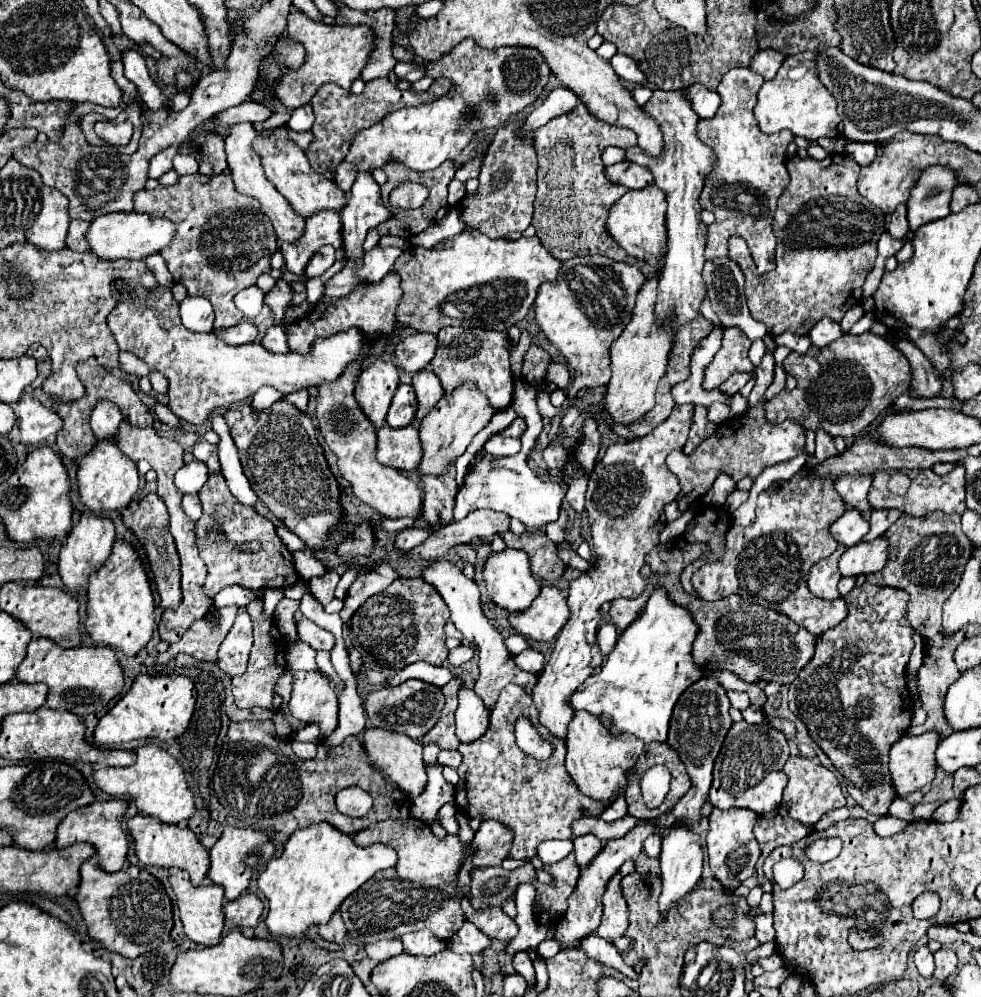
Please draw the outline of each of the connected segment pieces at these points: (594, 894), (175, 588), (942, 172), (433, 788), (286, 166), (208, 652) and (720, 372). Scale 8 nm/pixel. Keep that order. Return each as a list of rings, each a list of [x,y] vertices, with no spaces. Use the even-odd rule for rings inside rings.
[[[646,821],[642,825],[638,825],[636,829],[632,829],[626,837],[622,839],[610,839],[608,843],[604,843],[602,851],[590,861],[588,867],[580,869],[580,877],[578,877],[578,883],[576,883],[576,889],[574,893],[568,897],[568,911],[566,911],[566,917],[562,921],[558,921],[556,925],[556,941],[566,949],[570,945],[578,945],[584,937],[588,937],[590,933],[594,933],[600,925],[600,919],[602,919],[602,889],[606,889],[606,881],[610,881],[610,877],[620,869],[620,865],[626,861],[626,859],[638,859],[638,853],[644,845],[644,839],[650,837],[650,833],[664,833],[664,829],[660,827],[654,827],[654,825],[646,825]]]
[[[148,493],[136,509],[130,509],[126,507],[122,511],[124,515],[124,523],[136,533],[136,537],[140,539],[140,543],[144,545],[146,549],[146,555],[148,555],[148,561],[152,565],[152,571],[154,571],[154,579],[156,579],[156,585],[158,585],[158,593],[162,597],[162,607],[164,609],[176,609],[178,601],[182,599],[182,591],[180,591],[180,559],[178,559],[178,553],[176,553],[176,545],[174,545],[174,537],[168,529],[168,523],[170,523],[170,517],[168,517],[168,511],[166,511],[166,505],[164,501],[158,497],[158,493]]]
[[[930,165],[922,171],[908,199],[910,229],[918,229],[924,223],[950,215],[952,193],[962,185],[956,175],[958,173],[946,165]]]
[[[430,765],[428,767],[428,785],[420,797],[416,797],[410,805],[410,815],[424,821],[432,823],[436,819],[436,813],[442,805],[452,803],[456,795],[456,789],[446,783],[442,775],[442,765]]]
[[[276,127],[272,137],[258,137],[254,141],[254,149],[258,151],[258,155],[262,157],[262,165],[266,171],[266,177],[274,183],[274,187],[288,199],[288,203],[292,205],[292,209],[302,215],[302,217],[312,217],[324,209],[332,209],[332,211],[340,211],[348,199],[346,193],[342,189],[338,189],[338,185],[334,185],[334,181],[328,181],[324,175],[316,173],[304,151],[288,139],[286,127]]]
[[[235,605],[214,607],[212,611],[216,611],[218,615],[216,625],[210,625],[206,617],[194,621],[184,633],[182,641],[170,645],[164,653],[158,653],[156,663],[166,665],[168,659],[172,659],[176,653],[188,653],[192,657],[198,657],[200,661],[216,661],[216,651],[236,619],[236,609],[238,606]]]
[[[724,329],[722,347],[706,367],[704,389],[718,389],[718,385],[722,385],[734,373],[754,373],[754,365],[748,359],[750,345],[752,341],[742,333],[742,329]]]

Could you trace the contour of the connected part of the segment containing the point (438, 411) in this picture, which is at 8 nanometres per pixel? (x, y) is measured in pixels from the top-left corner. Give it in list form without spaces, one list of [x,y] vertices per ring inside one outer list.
[[[462,383],[452,393],[444,393],[444,397],[436,403],[436,407],[422,419],[420,423],[420,441],[424,449],[422,463],[418,465],[418,473],[442,473],[446,465],[454,463],[470,445],[472,437],[482,431],[494,415],[490,401],[486,395],[478,391],[474,383]]]

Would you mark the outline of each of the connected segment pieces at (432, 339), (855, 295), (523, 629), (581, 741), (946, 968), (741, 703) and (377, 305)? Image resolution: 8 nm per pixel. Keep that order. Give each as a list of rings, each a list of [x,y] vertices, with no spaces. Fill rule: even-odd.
[[[414,333],[396,345],[396,359],[408,373],[422,371],[436,353],[436,335]]]
[[[830,153],[824,161],[816,161],[810,157],[800,159],[798,155],[792,155],[786,161],[786,169],[790,175],[790,183],[778,199],[778,209],[772,221],[772,229],[777,239],[774,271],[758,275],[750,249],[746,249],[746,243],[740,237],[730,239],[728,257],[740,265],[746,277],[744,293],[748,309],[756,321],[762,321],[772,335],[780,335],[784,331],[808,335],[814,323],[822,317],[832,317],[834,321],[840,321],[852,303],[850,299],[860,303],[864,279],[872,271],[878,255],[876,243],[886,231],[886,215],[880,213],[866,199],[862,199],[862,195],[858,193],[856,179],[860,173],[860,165],[850,155]]]
[[[544,585],[542,593],[534,599],[534,605],[526,613],[510,615],[510,623],[520,635],[548,643],[558,637],[568,619],[570,609],[566,595],[554,585]]]
[[[576,711],[568,725],[566,747],[568,747],[566,769],[574,779],[574,783],[578,785],[578,789],[588,797],[594,797],[596,801],[602,801],[618,795],[620,785],[626,783],[626,771],[634,767],[638,755],[644,749],[644,743],[632,733],[614,735],[596,715],[586,711]]]
[[[940,949],[934,953],[934,959],[936,959],[936,971],[934,971],[934,979],[938,981],[946,981],[952,973],[956,973],[956,965],[958,965],[958,959],[956,959],[956,953],[952,949]]]
[[[728,691],[728,699],[730,699],[732,707],[734,707],[734,709],[740,709],[740,711],[748,709],[748,705],[750,705],[748,693],[738,693],[738,691]]]
[[[392,271],[390,275],[386,275],[378,285],[366,285],[366,287],[358,287],[354,293],[350,293],[348,297],[342,299],[330,299],[330,297],[322,297],[322,301],[308,311],[302,319],[298,319],[294,325],[290,325],[290,329],[286,331],[288,335],[288,345],[292,351],[296,353],[310,353],[310,347],[316,339],[320,337],[332,337],[336,333],[342,333],[350,327],[356,327],[362,331],[366,345],[376,341],[382,335],[388,335],[394,329],[396,323],[396,305],[402,297],[402,287],[398,281],[398,275]]]

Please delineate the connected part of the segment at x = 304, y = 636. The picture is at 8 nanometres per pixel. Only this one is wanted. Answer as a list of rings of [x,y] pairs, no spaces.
[[[302,619],[298,621],[298,637],[302,641],[306,641],[310,647],[324,649],[324,651],[332,651],[334,649],[334,635],[322,627],[318,627],[314,621],[310,619]]]

